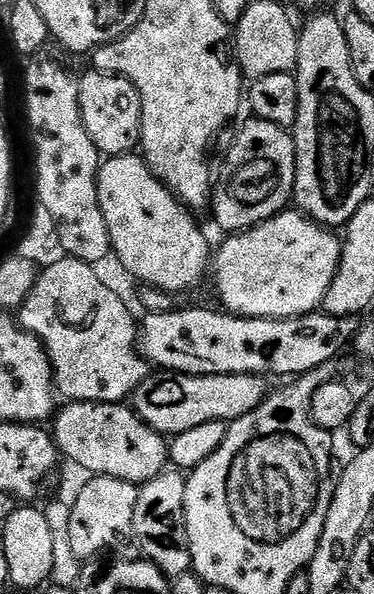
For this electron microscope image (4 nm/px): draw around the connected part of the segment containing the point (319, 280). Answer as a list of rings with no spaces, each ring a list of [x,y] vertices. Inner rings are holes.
[[[288,208],[274,215],[270,220],[252,227],[251,230],[242,230],[233,233],[220,246],[220,251],[215,251],[210,262],[210,278],[216,281],[216,294],[220,297],[219,305],[229,314],[235,314],[238,318],[300,318],[303,314],[315,314],[323,307],[326,292],[330,292],[330,284],[334,284],[334,276],[338,272],[340,263],[341,239],[336,238],[331,229],[325,228],[318,222],[313,222],[306,214],[301,214],[299,209]]]

